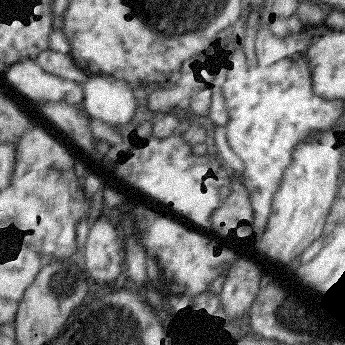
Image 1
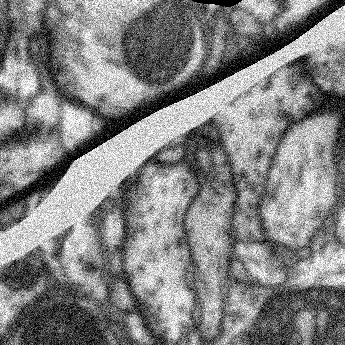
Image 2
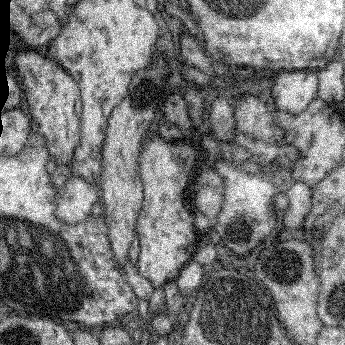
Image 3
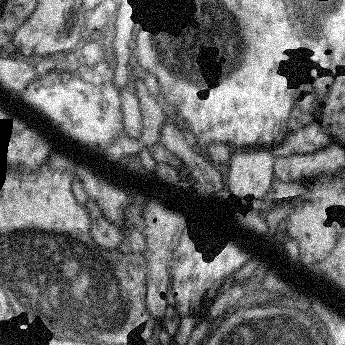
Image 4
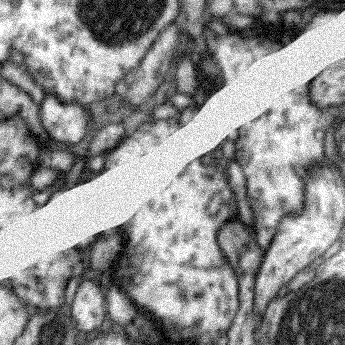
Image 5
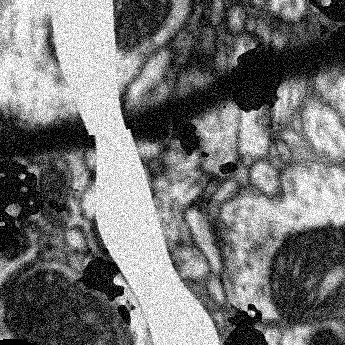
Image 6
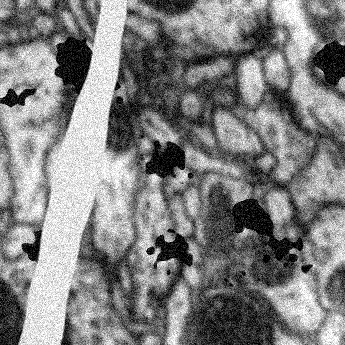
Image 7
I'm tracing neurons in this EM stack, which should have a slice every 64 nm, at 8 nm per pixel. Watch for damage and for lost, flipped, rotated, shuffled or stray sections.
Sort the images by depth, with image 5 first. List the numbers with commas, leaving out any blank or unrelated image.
5, 1, 4, 2, 3, 7, 6

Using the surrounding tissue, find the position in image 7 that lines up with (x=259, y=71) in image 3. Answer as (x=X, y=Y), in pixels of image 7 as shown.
(x=213, y=64)

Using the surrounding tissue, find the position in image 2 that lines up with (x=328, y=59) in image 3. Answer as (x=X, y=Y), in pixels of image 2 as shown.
(x=56, y=71)

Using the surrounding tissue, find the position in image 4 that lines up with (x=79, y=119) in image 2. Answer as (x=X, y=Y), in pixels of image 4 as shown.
(x=256, y=158)

